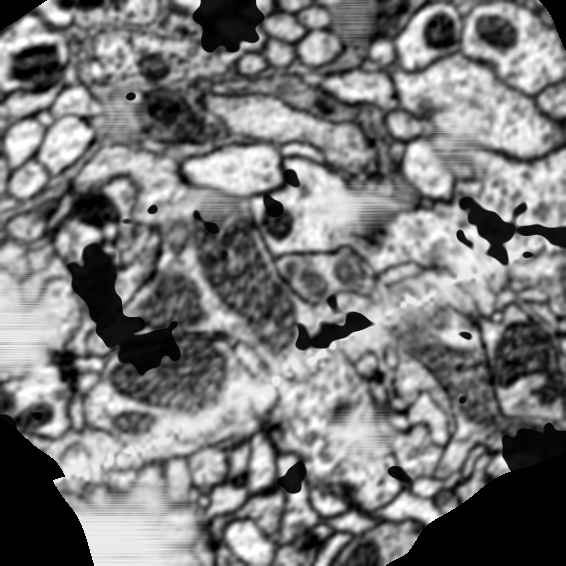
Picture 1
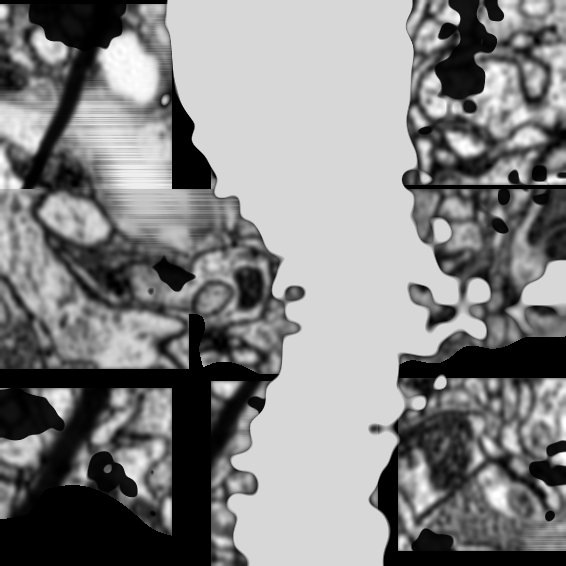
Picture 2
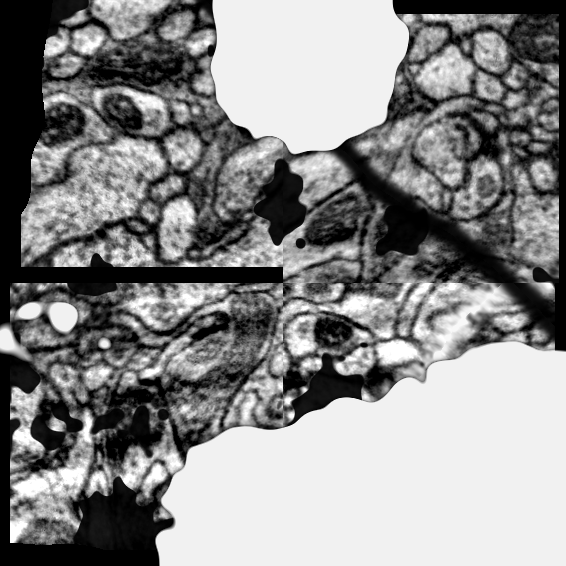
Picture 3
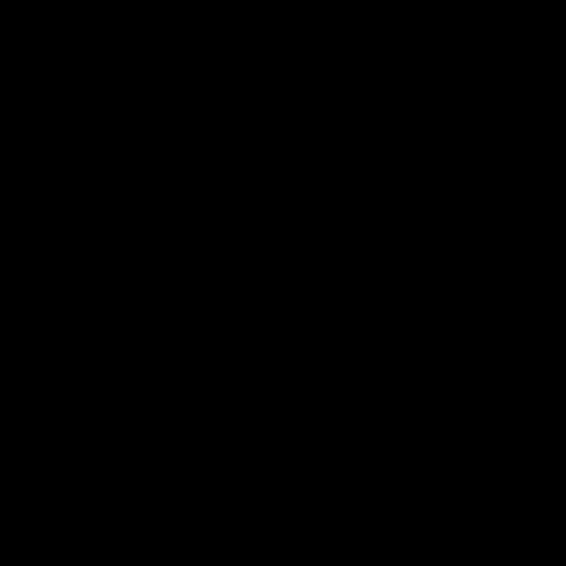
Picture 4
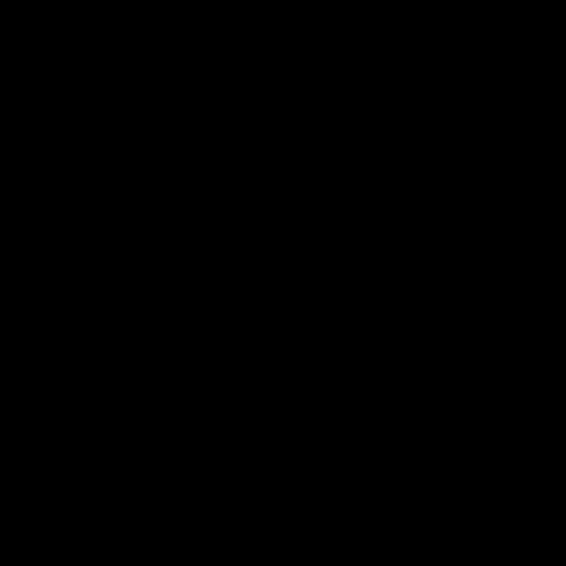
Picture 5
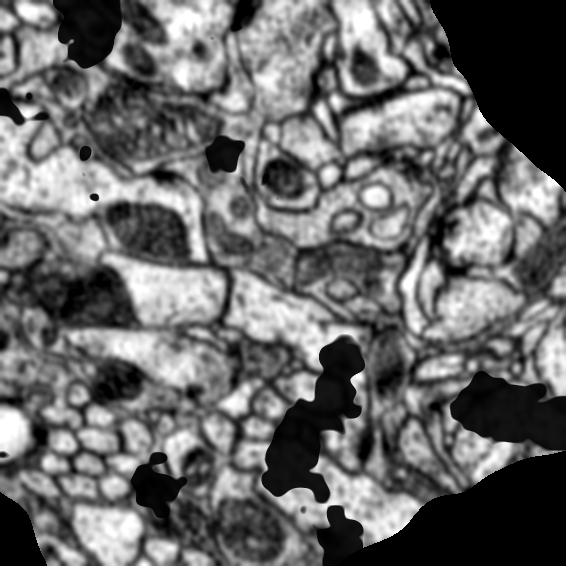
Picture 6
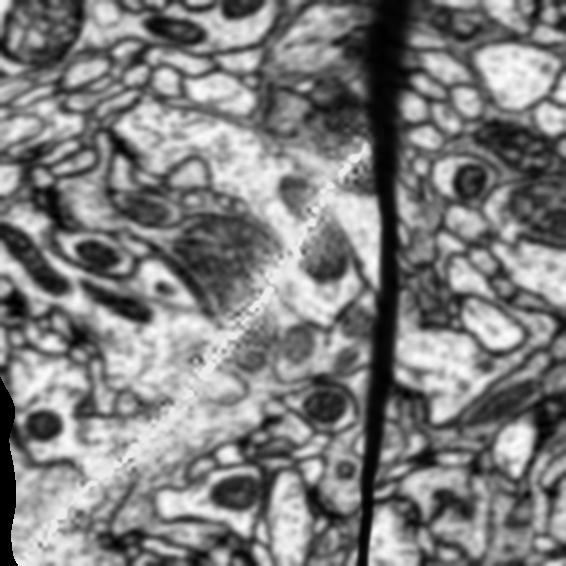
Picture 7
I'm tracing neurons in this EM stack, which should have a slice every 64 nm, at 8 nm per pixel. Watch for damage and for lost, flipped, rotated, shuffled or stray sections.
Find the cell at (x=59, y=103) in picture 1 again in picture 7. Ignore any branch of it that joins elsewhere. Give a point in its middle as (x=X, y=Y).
(x=241, y=63)

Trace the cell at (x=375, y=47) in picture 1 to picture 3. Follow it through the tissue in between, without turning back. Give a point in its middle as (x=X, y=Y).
(x=181, y=115)

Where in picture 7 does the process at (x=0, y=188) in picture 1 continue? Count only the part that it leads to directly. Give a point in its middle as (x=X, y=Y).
(x=133, y=78)

